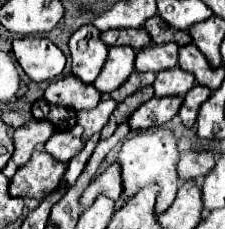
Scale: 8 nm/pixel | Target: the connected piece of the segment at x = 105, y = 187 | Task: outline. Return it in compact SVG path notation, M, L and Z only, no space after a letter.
M115 162L115 164L111 164L101 176L97 176L89 186L87 186L87 190L83 192L83 196L79 198L79 204L81 204L81 208L85 210L85 208L89 208L93 202L95 202L95 198L99 196L99 194L103 194L103 196L107 196L107 198L111 198L111 200L119 200L121 198L121 192L123 192L123 186L121 186L121 168L119 168L119 164Z

